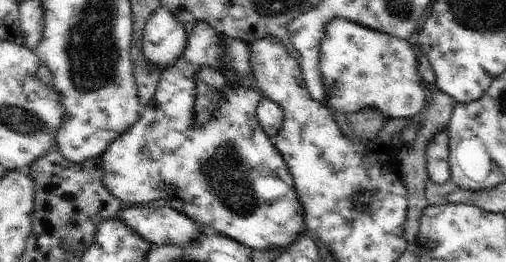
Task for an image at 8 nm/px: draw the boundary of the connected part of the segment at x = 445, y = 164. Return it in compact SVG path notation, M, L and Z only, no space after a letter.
M448 129L440 131L426 147L426 169L432 183L442 185L451 179Z

